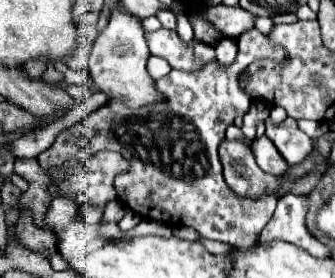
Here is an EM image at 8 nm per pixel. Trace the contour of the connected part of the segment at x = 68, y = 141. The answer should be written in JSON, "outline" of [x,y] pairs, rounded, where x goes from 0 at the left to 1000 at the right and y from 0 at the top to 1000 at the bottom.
{"outline":[[[752,101],[710,129],[710,194],[693,230],[663,237],[639,216],[579,259],[519,245],[501,273],[466,288],[466,324],[490,353],[412,396],[382,388],[358,360],[322,360],[257,417],[251,439],[185,468],[161,518],[113,561],[113,583],[131,612],[185,590],[233,597],[281,547],[346,540],[388,583],[388,612],[358,626],[340,655],[352,719],[388,755],[424,784],[472,791],[501,813],[549,806],[591,827],[609,856],[699,892],[722,878],[722,892],[734,892],[818,770],[836,705],[734,712],[693,691],[663,633],[651,532],[681,446],[740,403],[746,345],[716,324],[710,273],[770,209],[842,216],[848,187],[830,158],[806,151],[800,129]]]}

